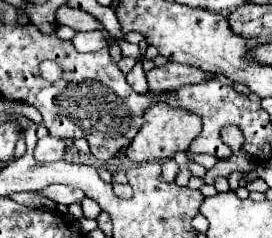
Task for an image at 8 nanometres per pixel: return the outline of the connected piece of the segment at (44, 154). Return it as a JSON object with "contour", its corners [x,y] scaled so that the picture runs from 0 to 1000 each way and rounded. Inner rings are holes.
{"contour":[[[162,576],[162,584],[140,584],[140,609],[125,626],[125,660],[132,676],[147,685],[184,685],[184,676],[221,676],[235,660],[235,626],[243,609],[213,584],[213,576]]]}

